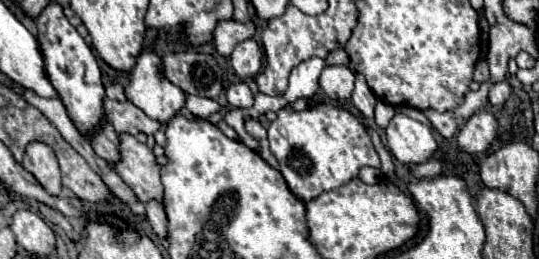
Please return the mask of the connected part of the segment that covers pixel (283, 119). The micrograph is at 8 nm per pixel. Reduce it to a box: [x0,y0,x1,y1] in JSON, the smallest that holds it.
[268,103,380,203]

